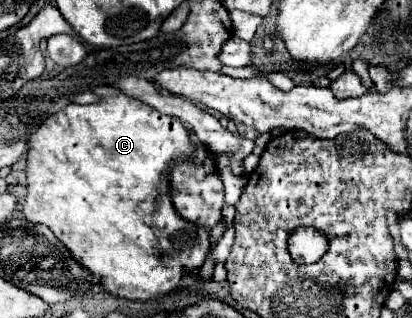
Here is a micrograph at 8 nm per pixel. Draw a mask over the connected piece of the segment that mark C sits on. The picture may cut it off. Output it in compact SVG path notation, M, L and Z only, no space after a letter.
M125 94L119 96L103 96L93 104L81 106L81 104L69 104L63 110L51 114L41 126L39 130L29 138L29 150L27 150L27 164L25 164L25 176L27 176L27 194L21 202L23 206L23 214L27 220L31 222L39 222L45 224L53 230L53 234L69 248L69 252L77 258L77 262L83 262L83 266L87 266L93 274L99 274L103 278L103 288L109 294L115 294L119 298L127 298L127 300L151 300L157 296L165 296L165 294L173 294L177 284L183 278L183 270L191 270L197 272L201 268L201 264L205 262L207 254L209 254L209 232L205 228L193 226L191 222L185 222L175 210L173 204L169 202L169 188L163 180L163 170L167 170L175 160L181 160L185 156L193 154L193 142L189 138L189 132L183 128L183 124L173 118L173 116L165 116L159 114L157 110L153 110L151 106L145 106L143 102L137 102Z

